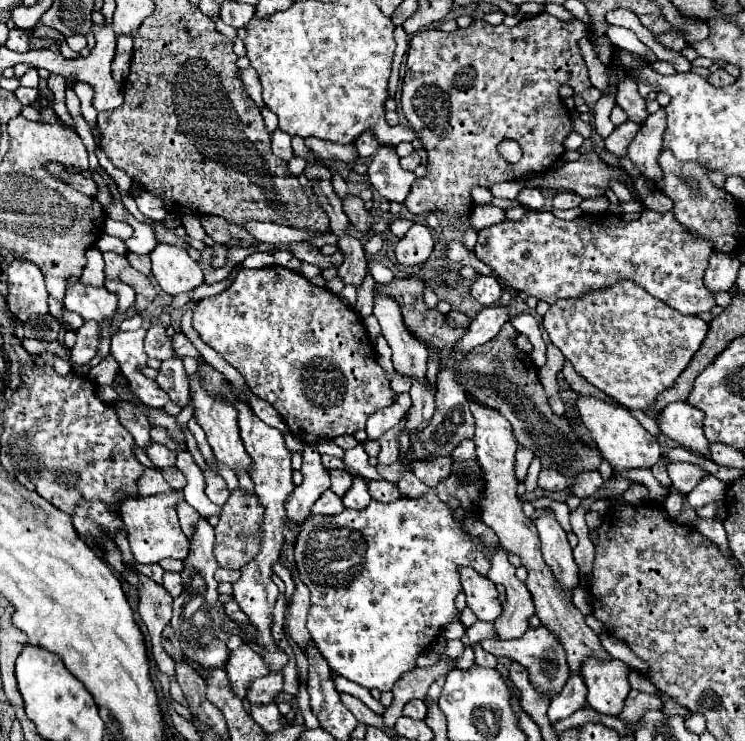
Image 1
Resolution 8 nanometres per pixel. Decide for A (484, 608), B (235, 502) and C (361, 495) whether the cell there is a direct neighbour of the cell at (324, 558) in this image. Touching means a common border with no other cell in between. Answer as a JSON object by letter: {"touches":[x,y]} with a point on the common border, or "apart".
{"A":{"touches":[470,569]},"B":"apart","C":{"touches":[358,509]}}

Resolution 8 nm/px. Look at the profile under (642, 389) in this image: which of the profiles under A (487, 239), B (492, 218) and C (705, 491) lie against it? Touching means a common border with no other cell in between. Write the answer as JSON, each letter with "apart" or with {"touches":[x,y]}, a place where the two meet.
{"A":{"touches":[634,285]},"B":"apart","C":"apart"}

